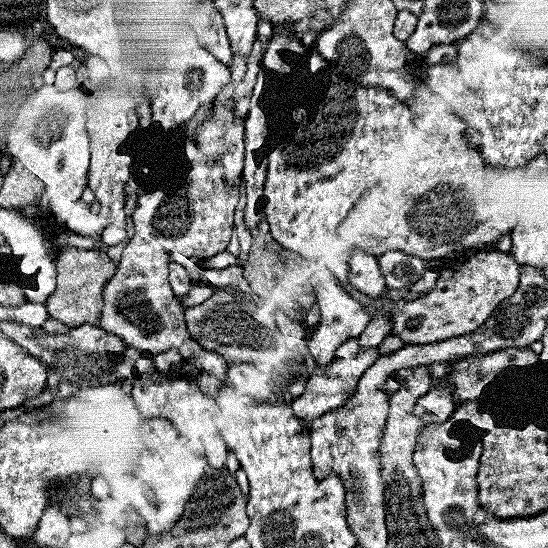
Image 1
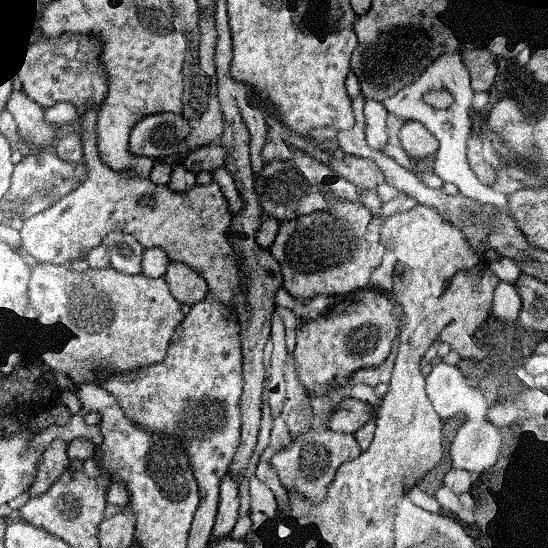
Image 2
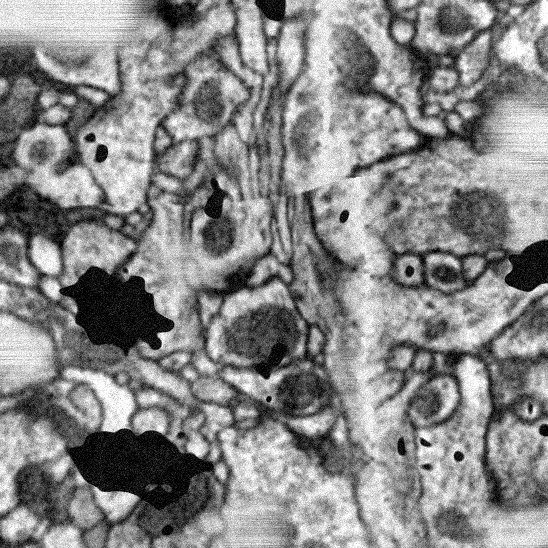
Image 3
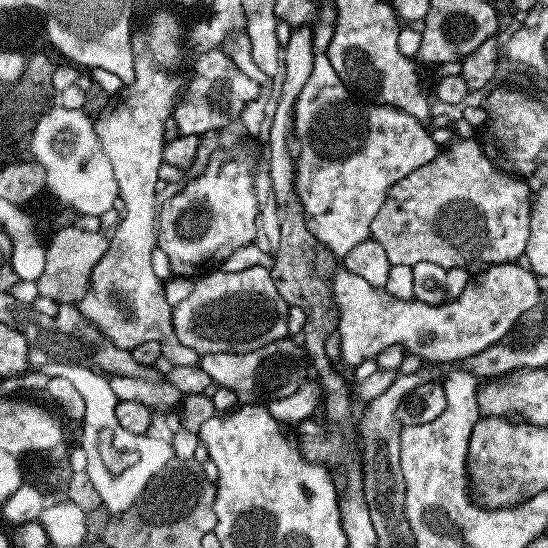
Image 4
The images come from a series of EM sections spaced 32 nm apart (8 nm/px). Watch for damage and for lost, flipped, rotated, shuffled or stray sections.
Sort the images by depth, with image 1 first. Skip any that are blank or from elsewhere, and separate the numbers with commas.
1, 4, 3, 2

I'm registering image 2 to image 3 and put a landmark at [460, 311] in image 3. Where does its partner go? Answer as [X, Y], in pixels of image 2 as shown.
[118, 213]

